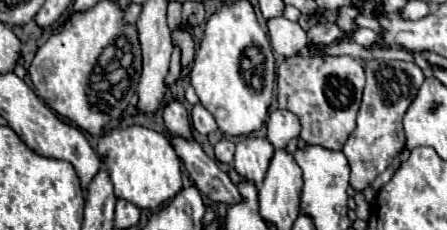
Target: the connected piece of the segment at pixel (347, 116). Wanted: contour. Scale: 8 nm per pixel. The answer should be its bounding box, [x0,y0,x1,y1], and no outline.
[278,57,364,149]

